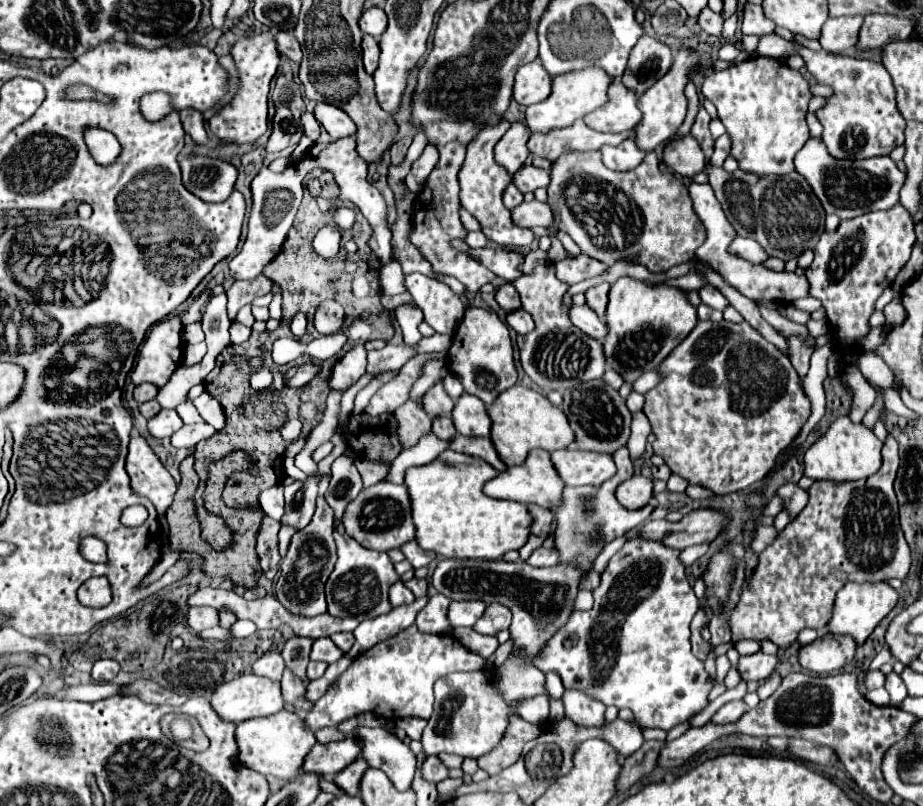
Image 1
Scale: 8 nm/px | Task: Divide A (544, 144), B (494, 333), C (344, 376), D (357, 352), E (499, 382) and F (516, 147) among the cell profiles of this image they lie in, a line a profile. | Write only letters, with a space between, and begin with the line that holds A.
A
B E
C D
F

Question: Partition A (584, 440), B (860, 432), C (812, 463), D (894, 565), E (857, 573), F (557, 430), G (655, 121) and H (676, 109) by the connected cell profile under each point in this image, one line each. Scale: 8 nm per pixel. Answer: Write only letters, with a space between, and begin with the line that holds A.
A
B C
D E
F
G H

